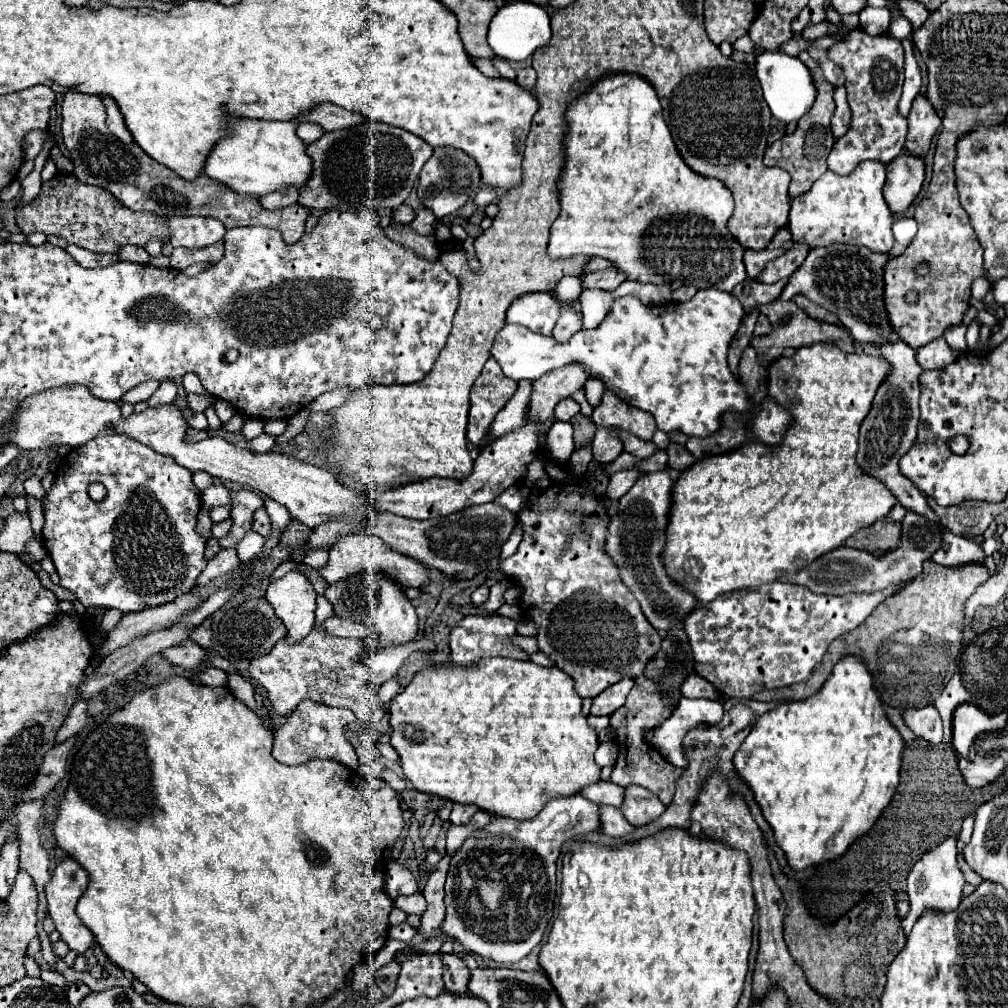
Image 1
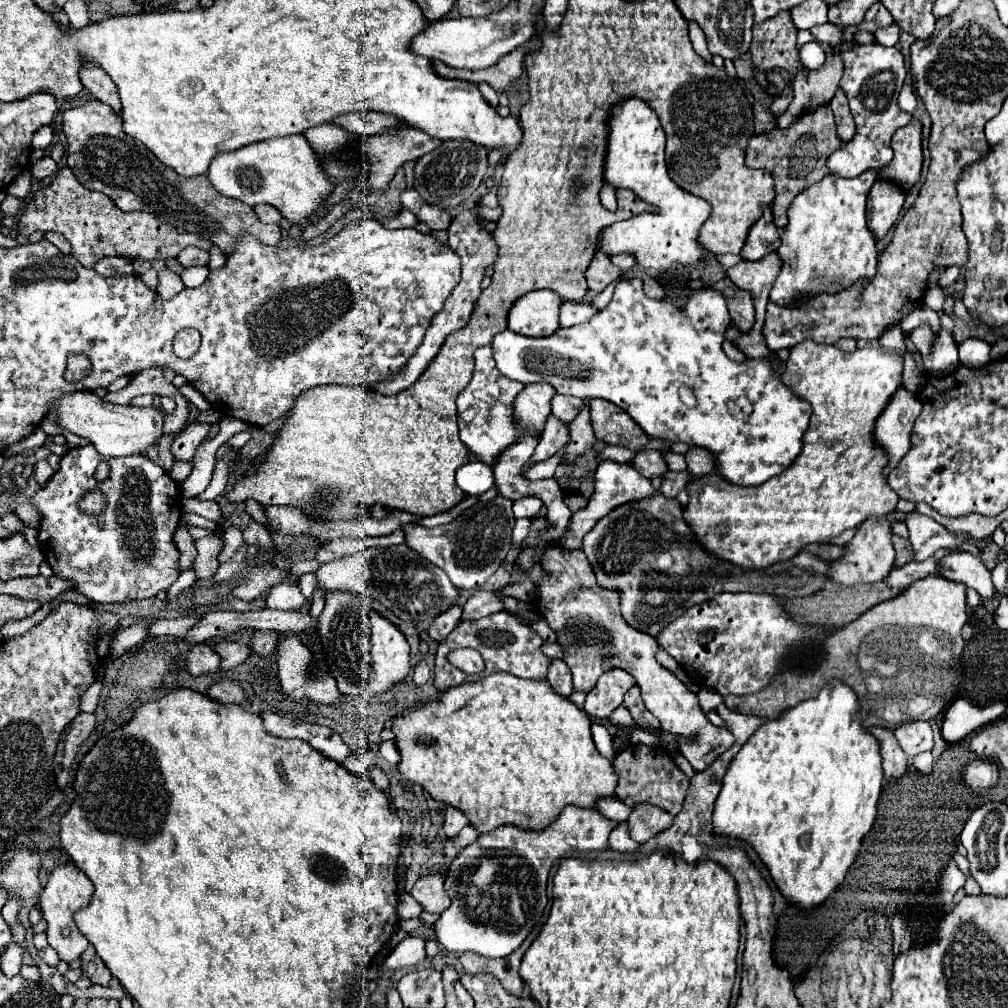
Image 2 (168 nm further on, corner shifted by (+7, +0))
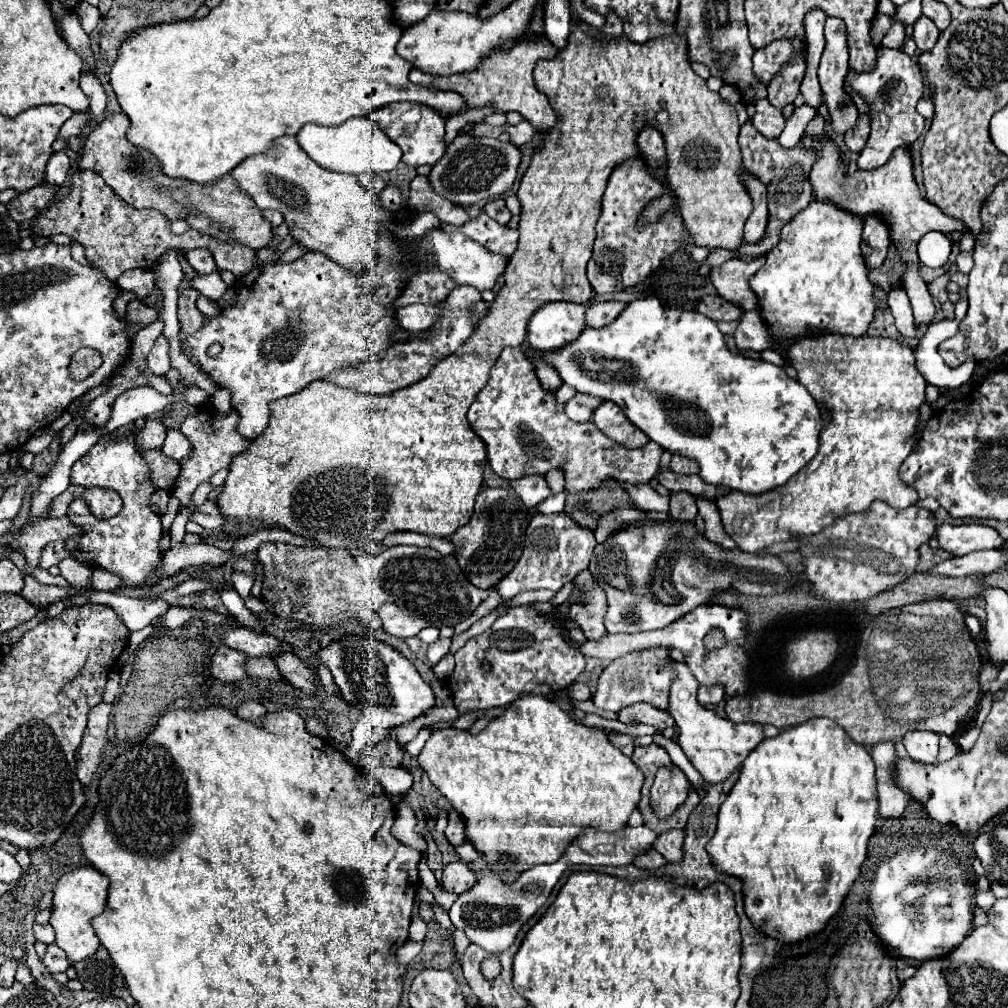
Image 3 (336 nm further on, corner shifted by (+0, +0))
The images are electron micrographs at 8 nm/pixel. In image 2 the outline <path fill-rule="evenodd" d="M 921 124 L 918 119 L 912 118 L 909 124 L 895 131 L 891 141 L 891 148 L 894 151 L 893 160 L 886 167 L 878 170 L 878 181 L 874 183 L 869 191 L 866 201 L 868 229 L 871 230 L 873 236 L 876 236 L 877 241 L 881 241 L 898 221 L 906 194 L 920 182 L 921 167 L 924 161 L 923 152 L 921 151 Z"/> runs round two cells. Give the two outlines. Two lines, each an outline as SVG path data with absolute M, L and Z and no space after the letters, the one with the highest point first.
M912 118L909 124L895 131L891 141L893 160L877 173L878 180L893 182L906 194L920 182L924 161L921 151L921 124L918 119Z
M878 180L869 191L866 201L868 229L881 241L898 221L906 193L893 182Z

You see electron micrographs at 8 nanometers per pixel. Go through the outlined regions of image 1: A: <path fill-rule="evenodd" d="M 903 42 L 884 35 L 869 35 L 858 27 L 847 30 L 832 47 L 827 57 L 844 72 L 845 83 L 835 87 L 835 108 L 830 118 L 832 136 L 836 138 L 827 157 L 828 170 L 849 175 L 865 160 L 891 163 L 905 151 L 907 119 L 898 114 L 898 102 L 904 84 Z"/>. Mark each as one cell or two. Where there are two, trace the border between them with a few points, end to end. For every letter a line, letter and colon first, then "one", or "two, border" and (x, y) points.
A: two, border (843, 85), (850, 111), (849, 127), (845, 133), (836, 139)

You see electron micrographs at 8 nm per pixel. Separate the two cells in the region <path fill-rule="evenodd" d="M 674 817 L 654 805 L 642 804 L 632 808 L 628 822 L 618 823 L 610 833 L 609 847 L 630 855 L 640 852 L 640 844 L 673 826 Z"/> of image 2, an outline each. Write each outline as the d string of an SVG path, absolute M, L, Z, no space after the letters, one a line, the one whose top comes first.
M642 804L632 808L628 819L629 836L644 844L650 841L652 836L673 826L674 817L670 813L661 810L654 805Z
M628 822L618 823L610 833L609 847L615 851L630 855L640 852L640 843L629 836Z

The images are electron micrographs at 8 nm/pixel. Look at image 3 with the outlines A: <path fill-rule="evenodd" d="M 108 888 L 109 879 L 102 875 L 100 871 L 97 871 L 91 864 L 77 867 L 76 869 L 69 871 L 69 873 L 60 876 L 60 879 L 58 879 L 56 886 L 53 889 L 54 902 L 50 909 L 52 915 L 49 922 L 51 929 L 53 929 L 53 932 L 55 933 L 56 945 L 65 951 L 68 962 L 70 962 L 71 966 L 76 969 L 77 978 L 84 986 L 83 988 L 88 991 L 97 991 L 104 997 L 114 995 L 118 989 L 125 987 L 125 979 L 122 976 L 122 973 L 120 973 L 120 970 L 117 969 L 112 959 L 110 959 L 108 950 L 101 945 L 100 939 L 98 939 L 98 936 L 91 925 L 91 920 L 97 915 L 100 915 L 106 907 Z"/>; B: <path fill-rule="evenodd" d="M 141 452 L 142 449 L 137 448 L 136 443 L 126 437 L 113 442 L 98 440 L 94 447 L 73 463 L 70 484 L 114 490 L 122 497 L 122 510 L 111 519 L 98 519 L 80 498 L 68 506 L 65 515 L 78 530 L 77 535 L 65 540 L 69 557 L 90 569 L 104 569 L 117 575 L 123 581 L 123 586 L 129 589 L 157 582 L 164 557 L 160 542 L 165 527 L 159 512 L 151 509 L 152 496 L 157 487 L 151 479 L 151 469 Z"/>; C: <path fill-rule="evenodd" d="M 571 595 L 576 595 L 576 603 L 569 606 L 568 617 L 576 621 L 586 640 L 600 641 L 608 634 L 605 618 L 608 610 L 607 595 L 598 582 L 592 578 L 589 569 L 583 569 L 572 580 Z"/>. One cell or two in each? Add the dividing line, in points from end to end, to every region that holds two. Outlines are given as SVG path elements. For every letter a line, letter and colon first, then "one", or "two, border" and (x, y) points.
A: two, border (100, 943), (88, 957), (71, 964)
B: one
C: one

